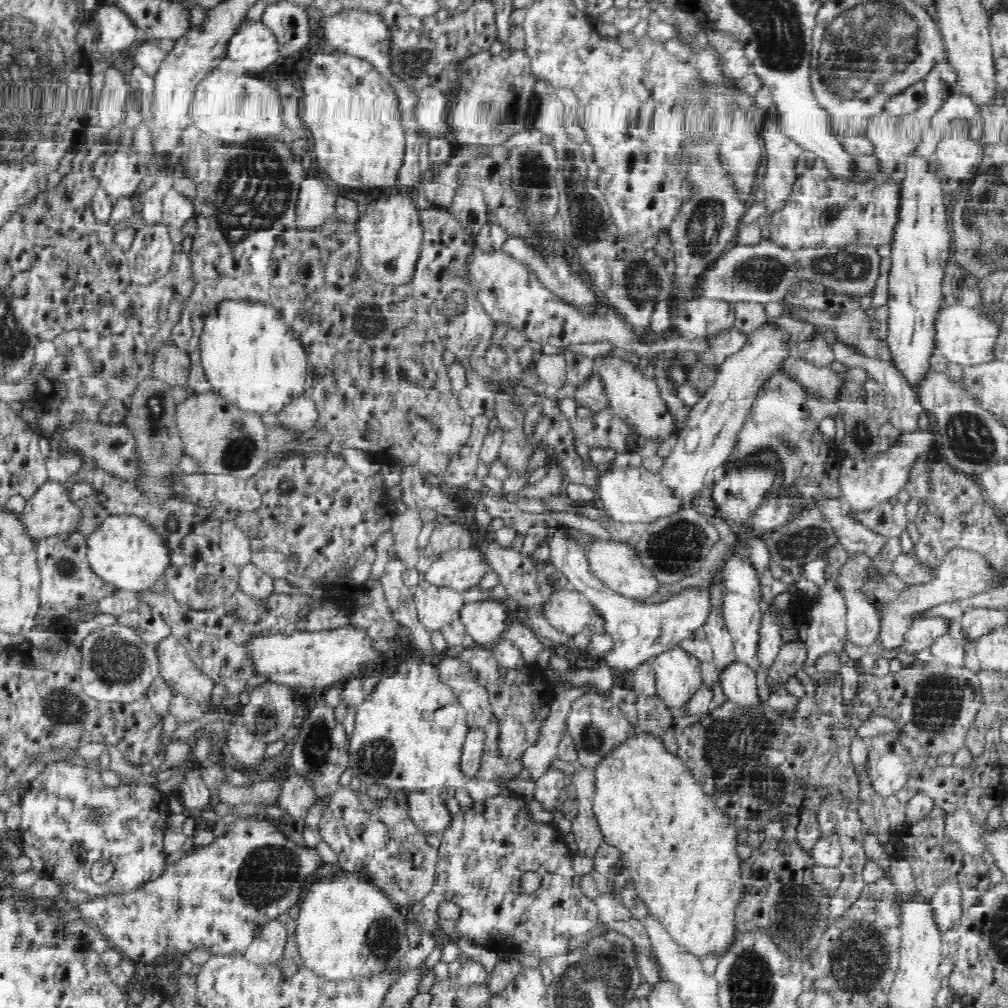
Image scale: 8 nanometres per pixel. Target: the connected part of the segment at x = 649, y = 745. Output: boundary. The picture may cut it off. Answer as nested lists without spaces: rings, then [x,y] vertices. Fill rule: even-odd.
[[[630,734],[624,743],[617,745],[610,753],[606,754],[598,762],[598,766],[594,766],[593,771],[594,796],[592,798],[592,810],[596,817],[598,828],[602,833],[603,842],[616,847],[620,851],[631,874],[631,885],[636,889],[644,906],[664,925],[664,928],[672,939],[688,953],[695,955],[700,960],[703,960],[708,955],[719,957],[720,954],[729,948],[729,945],[733,944],[733,937],[737,932],[734,914],[737,901],[740,900],[742,886],[744,886],[740,878],[741,859],[738,857],[738,853],[736,853],[738,829],[735,827],[735,824],[732,824],[730,818],[722,818],[724,814],[716,808],[714,800],[708,798],[704,792],[704,787],[700,786],[698,781],[692,776],[692,771],[686,768],[686,765],[678,755],[670,754],[664,748],[662,740],[658,736],[654,736],[654,734],[640,734],[640,736]]]

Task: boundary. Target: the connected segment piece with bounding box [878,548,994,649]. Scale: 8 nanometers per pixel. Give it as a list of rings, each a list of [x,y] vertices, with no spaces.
[[[953,548],[950,552],[945,554],[941,565],[936,568],[934,578],[927,584],[907,583],[903,590],[897,596],[880,610],[881,629],[879,632],[879,640],[886,649],[896,649],[904,644],[904,635],[910,628],[914,620],[928,614],[932,608],[946,603],[955,603],[956,601],[969,600],[976,594],[987,591],[992,588],[994,584],[994,571],[988,568],[988,564],[980,559],[980,555],[972,552],[972,549]]]

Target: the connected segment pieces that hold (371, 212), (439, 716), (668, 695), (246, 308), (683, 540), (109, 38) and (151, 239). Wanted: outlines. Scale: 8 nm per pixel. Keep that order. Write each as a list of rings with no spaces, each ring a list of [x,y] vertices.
[[[401,192],[396,196],[381,196],[366,206],[366,212],[356,222],[359,242],[359,262],[370,276],[384,284],[410,282],[418,261],[423,240],[419,210],[414,201]]]
[[[424,660],[401,663],[392,676],[382,676],[372,694],[357,706],[354,730],[346,748],[351,759],[352,778],[362,785],[362,789],[372,783],[382,784],[392,795],[395,792],[437,792],[444,786],[464,786],[468,777],[460,769],[460,754],[468,731],[466,709],[458,704],[450,686],[438,679],[438,670],[424,664]]]
[[[679,644],[660,652],[653,662],[656,677],[656,695],[669,709],[680,710],[700,688],[701,660],[686,652]]]
[[[222,301],[208,313],[199,336],[201,364],[211,392],[247,413],[279,413],[292,400],[304,395],[307,356],[300,341],[292,334],[280,312],[269,302]]]
[[[684,505],[680,511],[652,523],[613,521],[610,524],[610,536],[613,541],[632,544],[642,564],[658,579],[659,586],[674,584],[685,576],[697,573],[709,550],[720,541],[715,526],[691,505]]]
[[[110,2],[91,16],[98,21],[100,41],[108,52],[123,51],[141,36],[132,20]]]
[[[162,223],[138,229],[131,247],[125,252],[131,282],[152,284],[170,271],[175,255],[172,242],[168,227]]]

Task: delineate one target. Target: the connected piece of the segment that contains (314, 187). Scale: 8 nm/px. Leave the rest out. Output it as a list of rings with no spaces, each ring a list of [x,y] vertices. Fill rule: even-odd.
[[[306,176],[300,183],[299,194],[295,208],[295,224],[297,228],[315,229],[324,221],[335,216],[334,204],[336,202],[337,192],[335,186],[332,185],[324,176]]]

